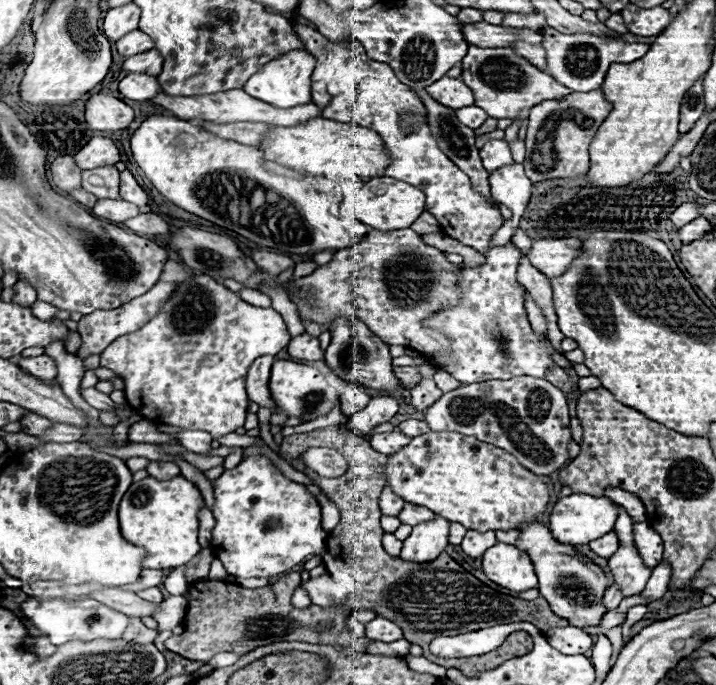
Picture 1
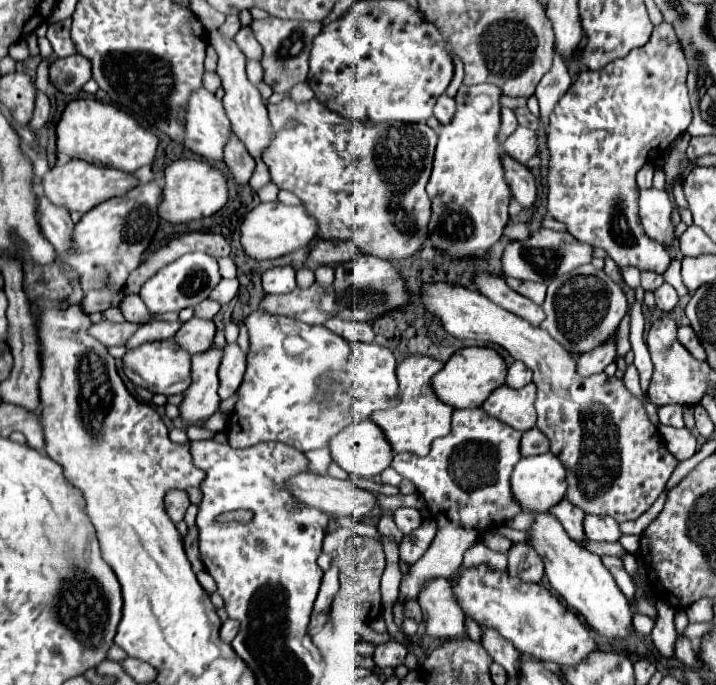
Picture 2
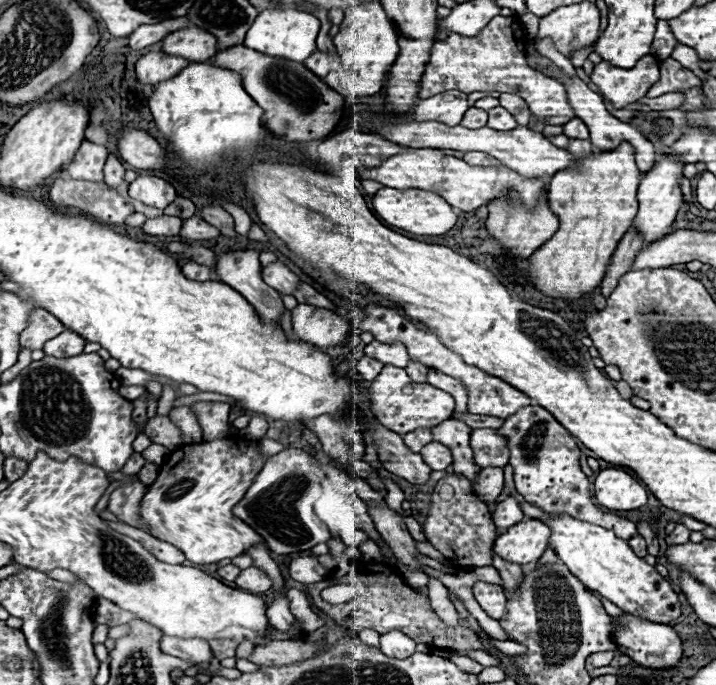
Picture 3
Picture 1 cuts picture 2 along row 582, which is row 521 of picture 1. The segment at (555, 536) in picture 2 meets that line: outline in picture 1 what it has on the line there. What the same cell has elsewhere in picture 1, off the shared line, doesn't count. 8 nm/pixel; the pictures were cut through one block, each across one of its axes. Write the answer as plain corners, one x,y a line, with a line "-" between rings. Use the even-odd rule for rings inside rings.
570,494
558,500
558,504
552,510
550,516
550,526
552,526
552,536
558,542
564,544
588,544
596,538
602,538
604,534
614,530
618,518
618,504
614,504
606,496
588,496
588,494

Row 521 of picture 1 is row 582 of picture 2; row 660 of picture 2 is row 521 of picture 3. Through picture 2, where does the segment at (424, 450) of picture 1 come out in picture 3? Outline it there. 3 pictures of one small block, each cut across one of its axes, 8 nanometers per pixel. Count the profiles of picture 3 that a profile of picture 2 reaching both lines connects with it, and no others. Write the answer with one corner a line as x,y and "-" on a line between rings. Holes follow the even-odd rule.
550,514
546,522
552,528
550,546
556,550
558,558
570,568
570,572
588,588
614,602
626,614
640,616
642,620
656,624
674,624
682,616
678,594
672,590
672,584
656,572
644,558
638,558
628,542
614,536
612,530
580,522
572,516

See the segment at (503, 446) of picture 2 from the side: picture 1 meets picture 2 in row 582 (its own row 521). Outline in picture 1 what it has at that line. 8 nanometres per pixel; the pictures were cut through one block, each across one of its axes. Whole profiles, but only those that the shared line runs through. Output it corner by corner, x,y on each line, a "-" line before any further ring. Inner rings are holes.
404,504
402,512
398,514
400,522
402,524
410,524
410,526
416,526
420,522
426,522
426,520
432,520
436,514
432,514
432,510
424,508
424,506
412,506
412,504

